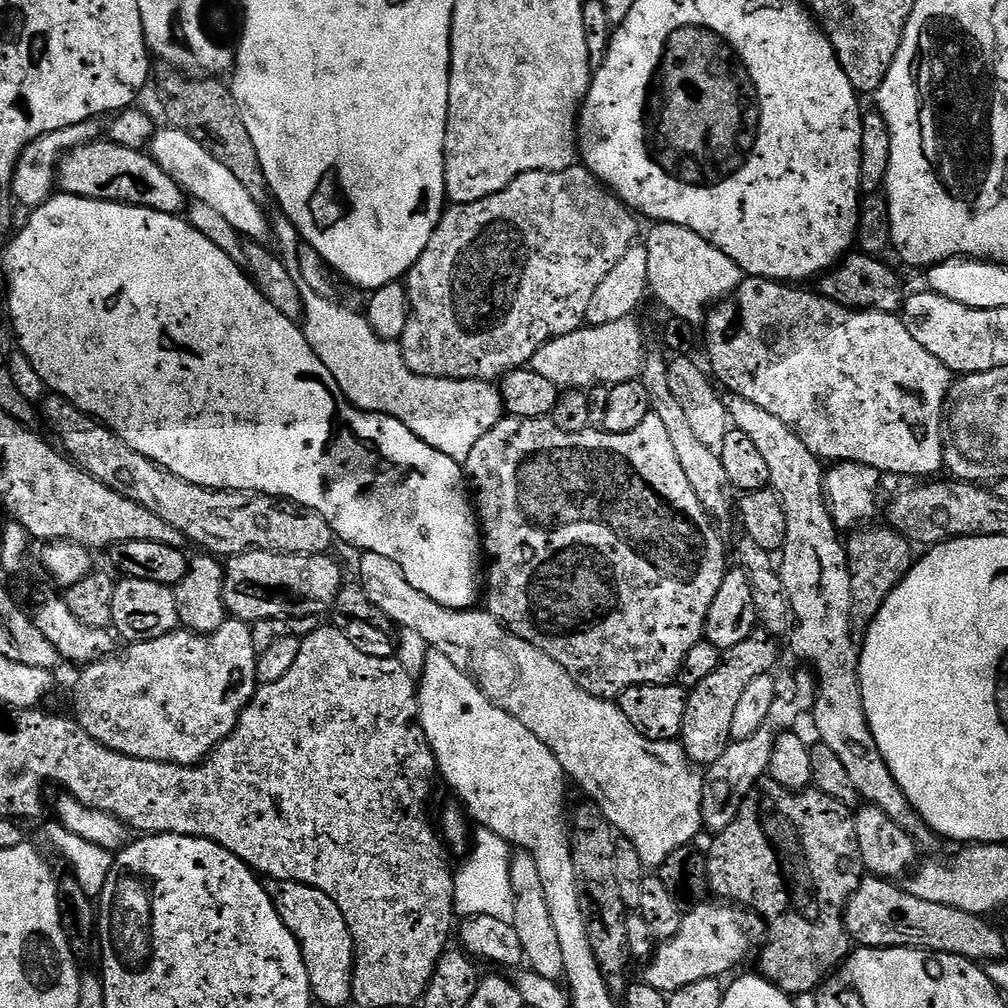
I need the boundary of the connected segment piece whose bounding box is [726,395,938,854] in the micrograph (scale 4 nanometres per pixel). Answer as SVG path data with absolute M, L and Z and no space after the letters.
M729 395L728 418L732 428L742 430L758 445L762 458L770 466L770 488L782 502L782 510L786 514L786 542L782 549L784 565L779 565L778 571L782 582L786 582L786 594L790 594L790 606L794 610L796 623L790 633L790 651L795 654L814 673L816 683L816 704L813 706L810 719L816 723L819 743L830 746L842 766L850 774L854 782L854 790L858 790L861 801L873 804L890 822L902 826L906 834L916 843L917 849L924 854L932 854L938 843L938 837L928 827L922 817L910 806L906 794L902 794L902 786L894 782L894 774L890 774L890 766L882 758L878 746L872 737L872 731L866 718L866 710L862 702L860 689L860 654L858 640L852 627L852 599L850 598L850 574L848 573L848 550L842 539L841 529L837 528L832 511L828 508L828 497L824 495L825 465L820 457L806 450L806 442L786 426L786 422L774 418L774 414L762 410L762 406L754 406L754 402L746 402L746 398Z

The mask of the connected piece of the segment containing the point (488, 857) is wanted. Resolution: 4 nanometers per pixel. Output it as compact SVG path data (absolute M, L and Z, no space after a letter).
M482 827L475 829L467 849L468 861L455 873L456 885L452 902L457 913L461 917L471 918L485 916L486 918L502 918L510 920L514 918L514 890L510 886L510 862L513 849L494 830L486 830Z

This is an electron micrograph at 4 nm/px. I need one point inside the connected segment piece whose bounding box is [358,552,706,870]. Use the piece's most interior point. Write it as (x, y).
(650, 792)

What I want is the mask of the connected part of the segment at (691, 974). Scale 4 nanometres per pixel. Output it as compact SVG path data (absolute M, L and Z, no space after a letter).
M705 902L684 912L684 921L678 930L678 934L674 934L674 938L663 941L653 952L650 963L645 967L649 968L645 970L644 976L642 976L643 983L654 986L654 990L659 992L671 994L690 986L694 982L724 978L724 975L731 968L738 967L747 958L748 951L752 948L752 936L748 933L748 920L744 917L747 915L731 903L712 903Z

